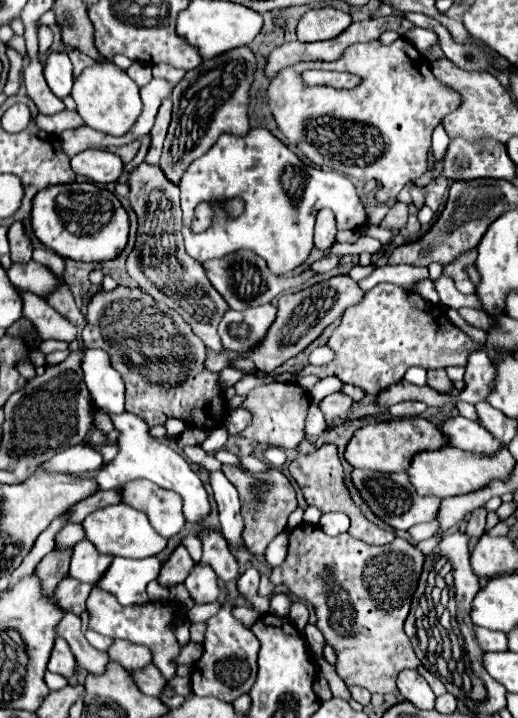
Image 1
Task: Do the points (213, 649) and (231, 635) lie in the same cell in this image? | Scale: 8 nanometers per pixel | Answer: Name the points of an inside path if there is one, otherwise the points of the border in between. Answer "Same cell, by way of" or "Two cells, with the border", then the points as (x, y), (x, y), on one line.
Same cell, by way of (226, 649)

